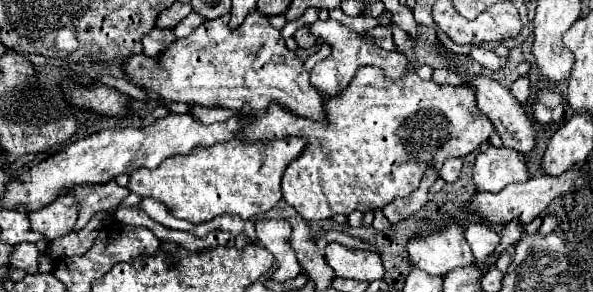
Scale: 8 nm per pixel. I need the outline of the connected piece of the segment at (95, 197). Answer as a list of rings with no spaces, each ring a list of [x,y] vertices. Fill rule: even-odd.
[[[115,181],[103,183],[103,185],[83,185],[75,187],[69,191],[73,197],[79,199],[81,209],[79,209],[79,219],[73,229],[83,229],[87,221],[95,213],[111,213],[117,211],[121,201],[129,195],[125,187],[119,187]]]

